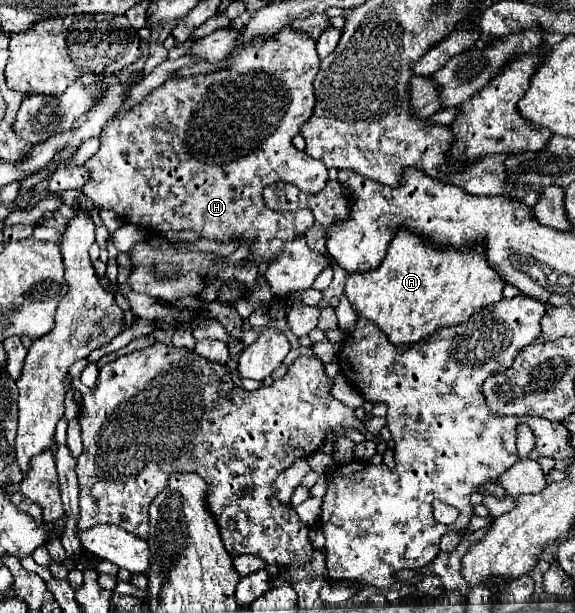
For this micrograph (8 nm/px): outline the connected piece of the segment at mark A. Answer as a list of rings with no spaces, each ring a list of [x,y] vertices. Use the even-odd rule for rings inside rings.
[[[404,229],[390,241],[380,267],[366,273],[352,273],[344,285],[352,309],[380,327],[390,343],[398,347],[428,339],[442,327],[464,323],[482,311],[482,307],[504,299],[502,289],[504,281],[488,267],[482,247],[470,251],[434,249],[422,243],[422,237]]]

